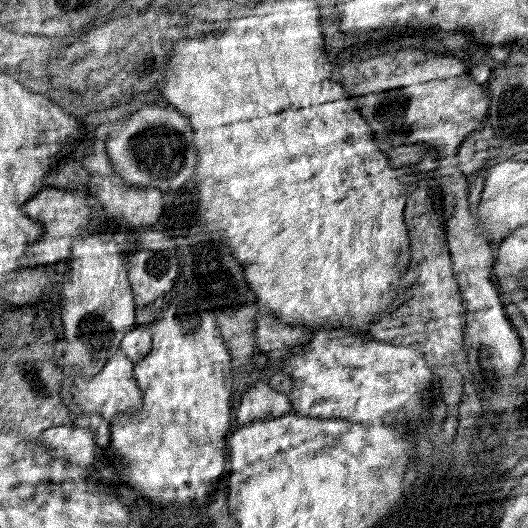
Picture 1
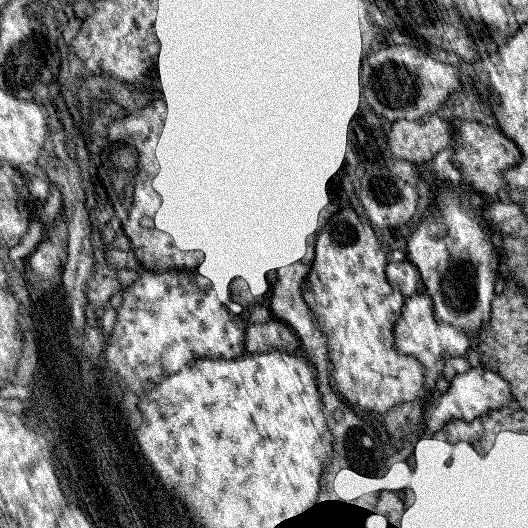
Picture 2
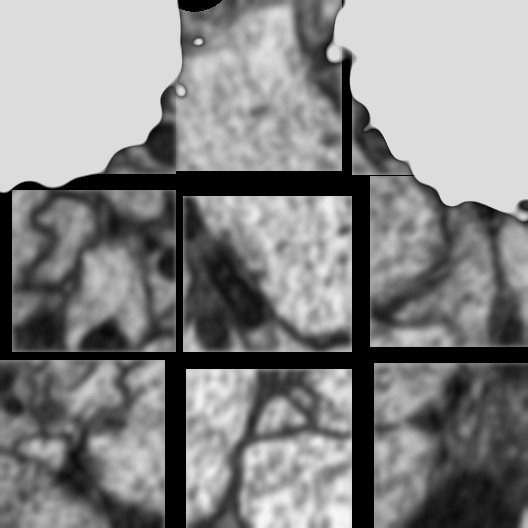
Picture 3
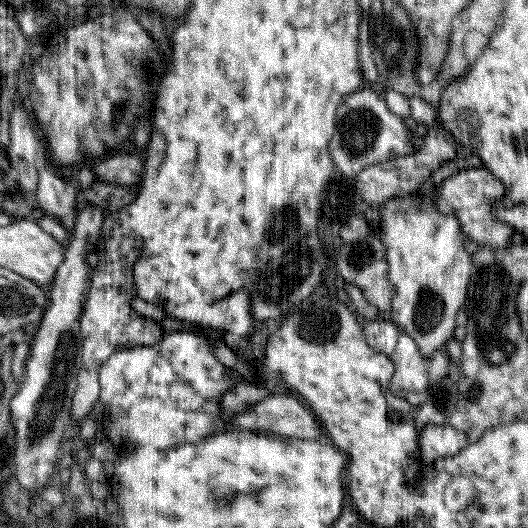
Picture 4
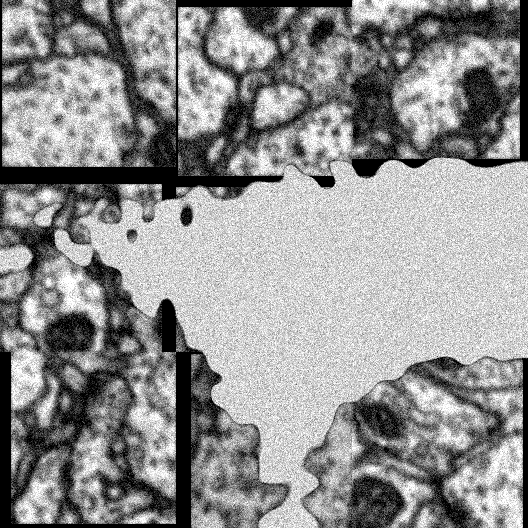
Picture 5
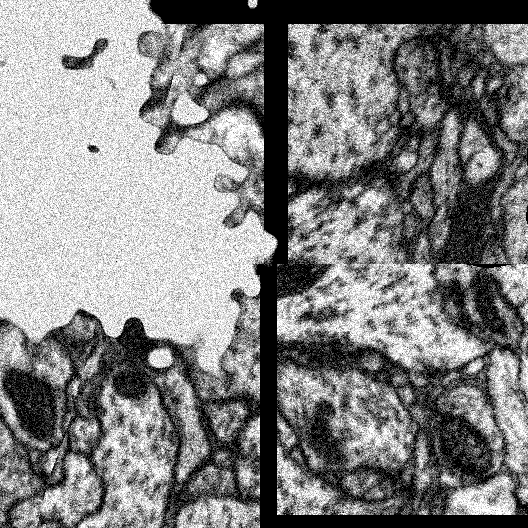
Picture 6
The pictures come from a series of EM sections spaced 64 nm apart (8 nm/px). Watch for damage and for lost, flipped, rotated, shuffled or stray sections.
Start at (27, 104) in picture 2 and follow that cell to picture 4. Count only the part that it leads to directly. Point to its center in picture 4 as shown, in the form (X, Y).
(28, 251)

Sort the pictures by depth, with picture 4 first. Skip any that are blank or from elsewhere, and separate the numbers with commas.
4, 3, 1, 5, 6, 2

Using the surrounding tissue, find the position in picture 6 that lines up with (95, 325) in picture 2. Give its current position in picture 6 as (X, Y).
(421, 227)

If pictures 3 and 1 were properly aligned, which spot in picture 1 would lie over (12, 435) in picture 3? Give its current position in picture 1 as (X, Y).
(40, 423)

